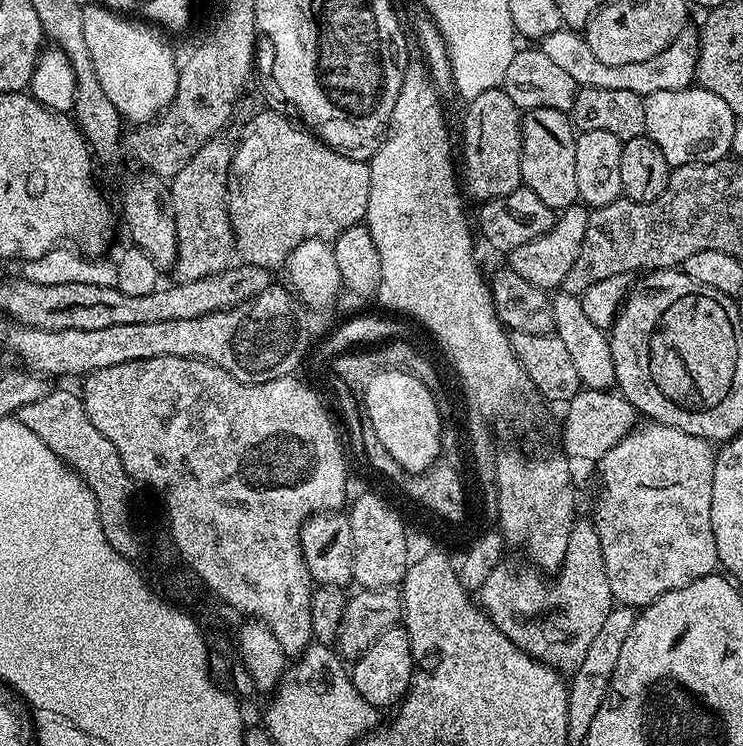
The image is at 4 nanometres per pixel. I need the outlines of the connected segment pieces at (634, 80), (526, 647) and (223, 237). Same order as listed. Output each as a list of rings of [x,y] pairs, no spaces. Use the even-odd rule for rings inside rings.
[[[567,26],[554,30],[554,34],[546,34],[539,41],[538,47],[542,54],[546,54],[546,58],[551,58],[565,74],[570,74],[577,86],[602,90],[634,90],[634,94],[645,97],[658,90],[693,87],[700,53],[700,37],[695,27],[689,26],[682,30],[682,34],[678,34],[678,38],[666,50],[662,50],[662,54],[646,62],[629,62],[626,66],[606,66],[606,62],[594,58],[594,50],[590,50],[583,35]]]
[[[580,518],[572,525],[566,558],[559,572],[551,578],[545,578],[531,567],[523,567],[519,568],[518,565],[508,564],[508,562],[494,566],[494,570],[490,570],[486,582],[482,582],[478,590],[480,607],[492,619],[494,626],[498,626],[498,630],[502,630],[502,634],[506,634],[510,642],[514,642],[514,646],[518,646],[543,664],[549,664],[561,674],[576,672],[578,666],[582,666],[582,658],[586,658],[586,650],[590,650],[598,629],[605,624],[606,614],[610,614],[614,606],[595,523],[591,519]]]
[[[215,138],[198,149],[182,170],[170,180],[174,202],[174,226],[178,232],[175,279],[201,280],[222,272],[234,260],[232,223],[228,217],[228,167],[233,145]]]

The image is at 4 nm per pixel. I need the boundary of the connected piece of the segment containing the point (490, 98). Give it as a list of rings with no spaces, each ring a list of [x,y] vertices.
[[[503,87],[495,88],[494,90],[486,90],[486,94],[478,94],[478,98],[467,101],[464,112],[464,164],[462,160],[462,182],[466,187],[466,192],[476,199],[476,202],[485,200],[493,200],[494,198],[502,198],[506,194],[510,194],[514,190],[518,190],[522,186],[522,130],[520,129],[521,109],[514,106],[514,102],[510,102],[510,94],[504,92]]]

